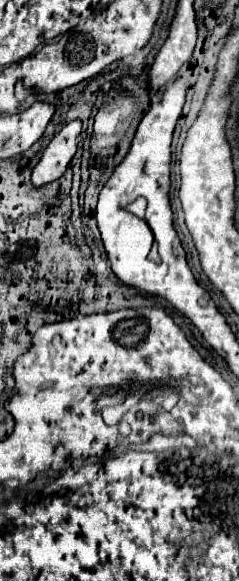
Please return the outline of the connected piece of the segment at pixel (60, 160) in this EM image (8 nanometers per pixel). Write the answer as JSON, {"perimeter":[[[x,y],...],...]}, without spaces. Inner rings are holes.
{"perimeter":[[[70,121],[60,133],[44,149],[38,165],[32,169],[32,183],[34,187],[42,187],[50,181],[56,181],[64,169],[68,167],[70,159],[76,153],[76,137],[82,129],[82,121]]]}

